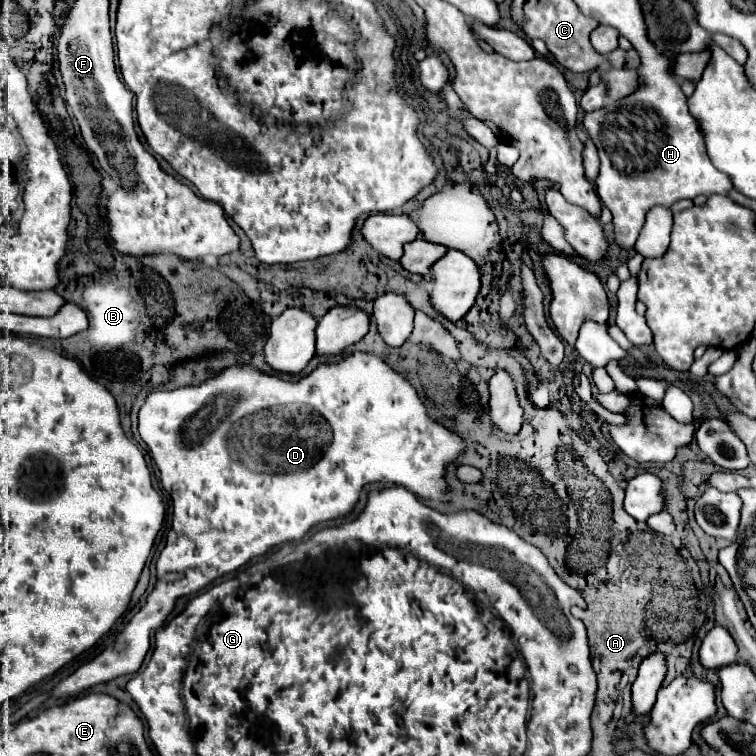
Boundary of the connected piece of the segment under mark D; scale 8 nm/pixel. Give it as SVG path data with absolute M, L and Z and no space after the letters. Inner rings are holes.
M354 353L352 357L334 363L334 365L318 365L316 371L312 371L308 377L300 379L298 383L288 383L276 375L262 375L258 369L254 367L228 367L222 373L218 373L216 377L208 379L206 383L200 385L190 385L190 387L180 387L176 391L156 391L150 393L146 403L140 409L138 415L138 431L142 441L148 445L152 459L156 461L158 469L160 469L160 481L162 487L170 493L172 497L172 529L168 531L166 537L166 547L162 549L158 563L156 563L156 571L158 571L158 581L154 591L148 595L146 605L130 619L130 623L124 627L124 631L118 635L118 639L114 641L114 645L106 647L98 657L94 657L90 663L84 663L82 667L78 667L72 675L68 675L66 679L62 679L52 691L50 691L50 699L68 699L68 697L76 697L78 693L90 689L92 685L98 683L106 683L116 679L118 675L128 675L140 669L146 653L148 653L148 637L150 631L160 629L164 625L164 619L168 617L168 613L174 609L174 603L180 595L192 595L198 593L202 587L206 587L208 583L212 583L216 577L222 577L226 573L236 571L238 567L242 567L244 563L248 563L252 557L264 555L272 545L280 545L286 541L298 541L302 539L312 525L322 523L322 521L330 521L336 517L344 517L350 513L350 509L354 507L354 503L358 501L360 489L366 483L372 481L382 481L382 483L396 483L396 485L404 485L408 491L412 491L414 495L426 499L426 501L444 501L446 495L446 483L444 483L444 467L454 461L458 457L458 453L464 449L464 441L448 431L444 425L432 421L426 413L424 403L420 401L420 397L416 395L414 387L402 377L398 375L394 369L390 369L382 359L370 355L370 353ZM248 403L264 403L264 407L248 407ZM246 463L262 463L262 471L254 471L250 469L250 465Z

